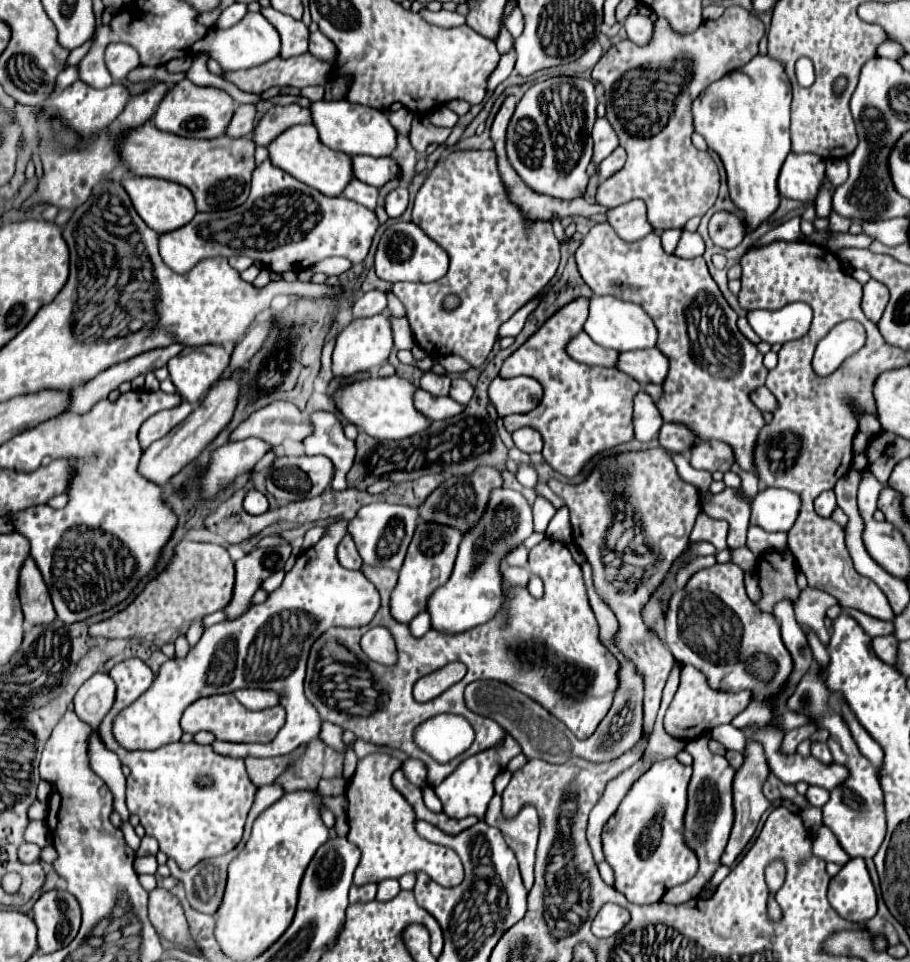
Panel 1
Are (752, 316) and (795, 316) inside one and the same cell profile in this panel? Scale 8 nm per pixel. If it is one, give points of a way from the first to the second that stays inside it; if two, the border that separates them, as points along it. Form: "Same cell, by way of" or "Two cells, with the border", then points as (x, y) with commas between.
Same cell, by way of (781, 328)

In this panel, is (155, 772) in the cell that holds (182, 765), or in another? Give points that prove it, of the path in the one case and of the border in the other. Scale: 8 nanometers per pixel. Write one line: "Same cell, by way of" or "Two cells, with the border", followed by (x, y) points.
Same cell, by way of (172, 773)

